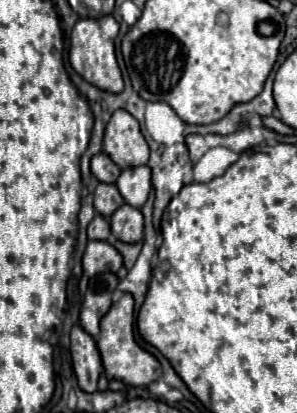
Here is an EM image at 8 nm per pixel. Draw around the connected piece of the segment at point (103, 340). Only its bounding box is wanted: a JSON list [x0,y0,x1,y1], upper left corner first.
[97,293,161,387]

